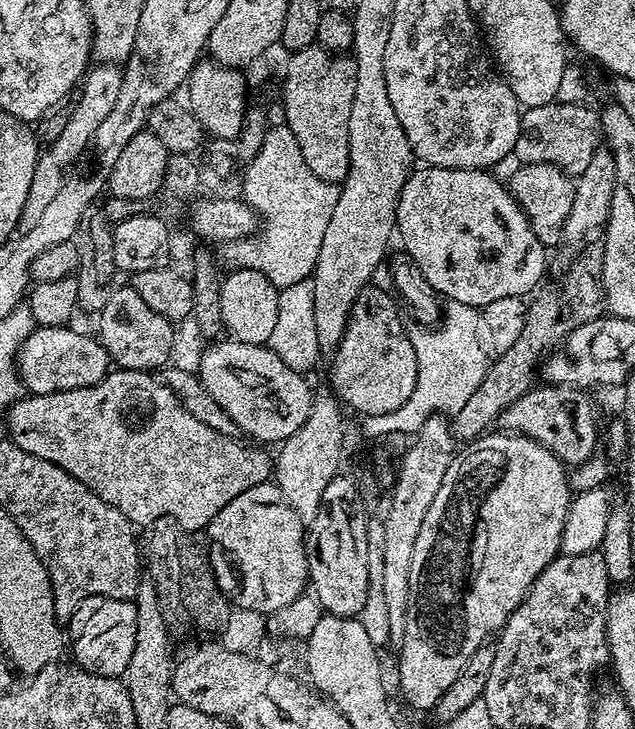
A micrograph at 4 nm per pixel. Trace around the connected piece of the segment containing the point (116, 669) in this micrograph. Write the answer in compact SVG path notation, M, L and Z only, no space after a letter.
M105 596L86 598L86 602L79 604L71 620L67 621L66 632L70 637L70 652L72 648L73 656L71 656L71 659L79 667L99 676L123 677L127 666L130 665L130 656L134 654L135 635L137 633L136 605L131 600L119 600L118 598L106 598Z

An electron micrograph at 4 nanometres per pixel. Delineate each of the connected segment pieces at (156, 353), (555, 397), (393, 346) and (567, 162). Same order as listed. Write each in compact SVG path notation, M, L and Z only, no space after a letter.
M130 286L120 287L113 287L110 302L106 302L106 306L98 314L100 344L111 356L113 365L135 372L155 373L171 361L168 359L171 358L172 347L176 344L176 332L172 329L175 328L173 321L158 314L158 310L150 310L150 306L142 302L138 290Z
M563 386L532 387L501 414L499 427L505 433L528 436L546 446L568 466L579 466L597 455L596 443L602 440L602 424L596 421L596 408L587 391Z
M375 286L363 288L348 315L342 342L331 357L331 391L361 417L398 410L416 389L418 362L395 303L391 291Z
M553 102L546 106L523 109L520 133L516 139L515 159L520 164L553 164L569 176L577 178L590 163L594 152L602 146L602 129L599 119L560 120L560 116L584 116L587 103L562 104Z

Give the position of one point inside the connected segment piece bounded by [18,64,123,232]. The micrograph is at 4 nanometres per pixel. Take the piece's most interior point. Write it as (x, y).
(98, 91)

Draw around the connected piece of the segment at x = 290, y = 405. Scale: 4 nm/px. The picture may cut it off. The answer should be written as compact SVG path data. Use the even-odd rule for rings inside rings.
M220 338L209 343L206 348L208 349L200 356L200 368L198 367L202 386L206 386L210 398L214 398L214 402L218 402L218 406L222 406L222 410L226 410L230 418L234 418L237 429L241 433L245 432L243 433L245 437L256 442L264 442L260 440L282 442L290 438L290 434L294 434L294 430L298 430L302 422L306 422L312 409L314 392L308 389L305 377L286 366L281 358L278 358L278 354L272 352L269 347L256 347L233 338Z

